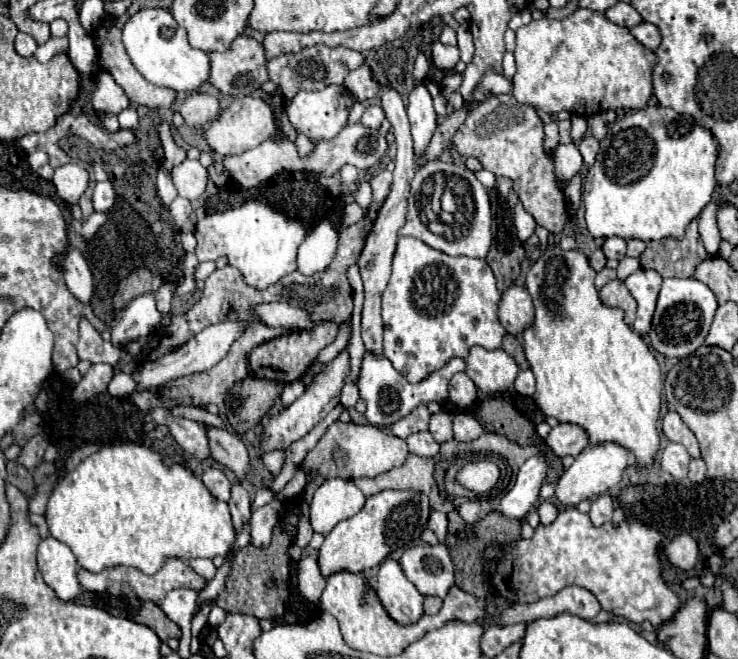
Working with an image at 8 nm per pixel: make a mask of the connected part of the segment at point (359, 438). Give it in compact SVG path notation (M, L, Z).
M336 421L334 425L328 427L328 431L324 433L324 437L318 441L318 445L306 455L306 459L302 461L308 467L308 477L310 471L318 469L320 477L306 487L304 493L304 501L310 503L314 487L320 485L326 479L356 479L356 477L378 477L380 473L388 473L394 467L400 467L406 457L410 455L406 441L390 435L374 425L354 425L354 423L340 423Z

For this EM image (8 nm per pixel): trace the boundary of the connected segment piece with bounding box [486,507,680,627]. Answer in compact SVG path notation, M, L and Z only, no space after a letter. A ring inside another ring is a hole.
M566 507L558 513L556 521L548 527L540 525L532 539L520 539L512 545L508 545L502 551L502 561L496 561L492 565L486 565L486 569L492 573L492 585L494 591L512 603L534 603L538 599L550 597L558 593L560 589L568 585L580 585L596 595L602 609L624 617L634 623L650 621L654 627L660 627L666 621L672 621L672 617L680 609L680 599L666 587L660 571L662 571L662 557L660 557L660 545L664 541L664 535L656 529L650 529L642 523L628 523L612 525L604 523L602 527L594 527L590 517L586 513L580 513L576 507Z

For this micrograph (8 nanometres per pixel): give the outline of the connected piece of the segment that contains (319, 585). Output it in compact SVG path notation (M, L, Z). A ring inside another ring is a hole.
M314 555L302 557L298 561L298 587L304 599L314 605L320 605L320 593L324 591L324 585L326 585L326 579L320 573L316 557Z

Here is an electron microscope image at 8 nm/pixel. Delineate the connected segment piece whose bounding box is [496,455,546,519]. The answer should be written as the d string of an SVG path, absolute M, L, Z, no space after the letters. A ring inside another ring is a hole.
M540 455L530 457L518 471L514 487L502 497L496 511L508 519L524 519L538 499L538 491L546 477L546 463Z

